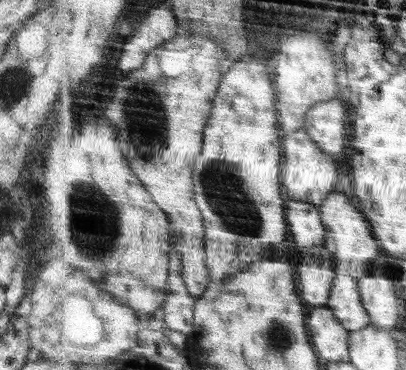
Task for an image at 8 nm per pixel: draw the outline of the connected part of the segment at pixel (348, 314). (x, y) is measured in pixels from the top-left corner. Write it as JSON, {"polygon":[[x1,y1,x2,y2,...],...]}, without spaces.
{"polygon":[[338,276,338,282,333,286,328,306,334,309,337,317,351,332,363,330,372,325,368,309,364,308,360,278]]}

